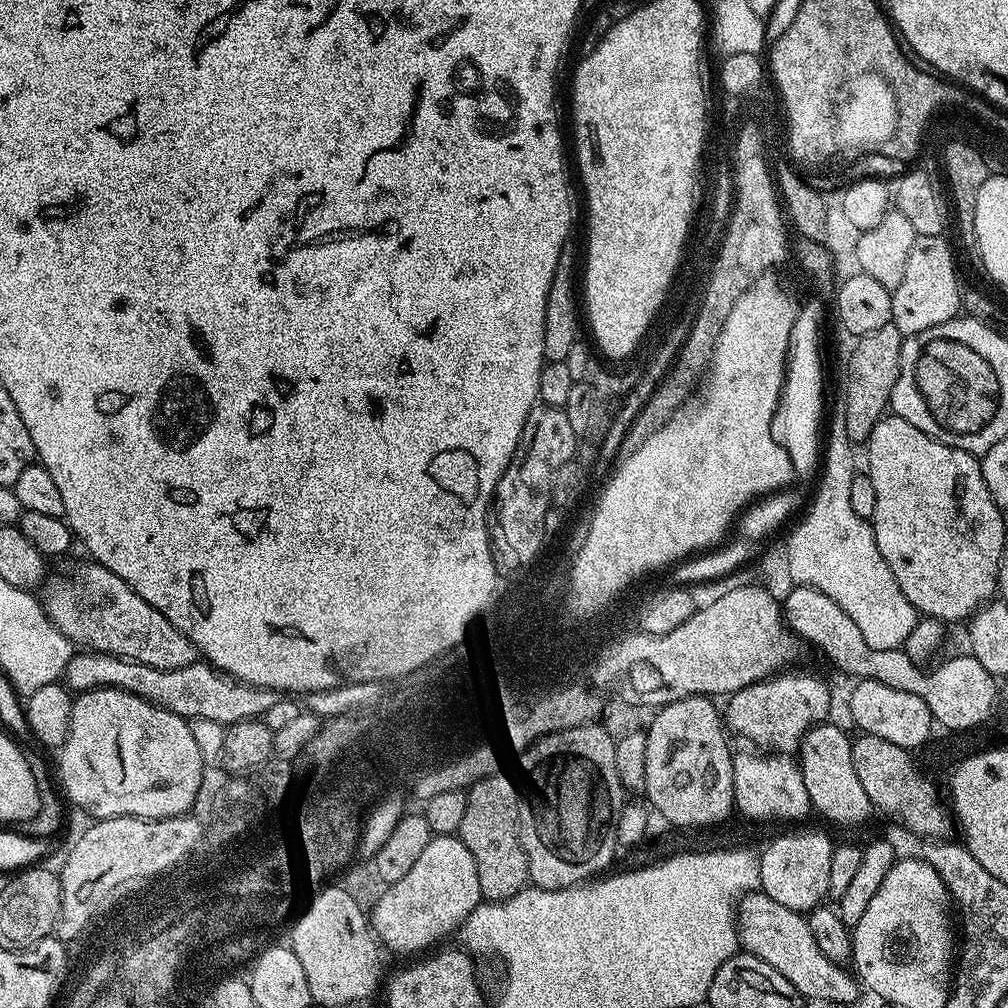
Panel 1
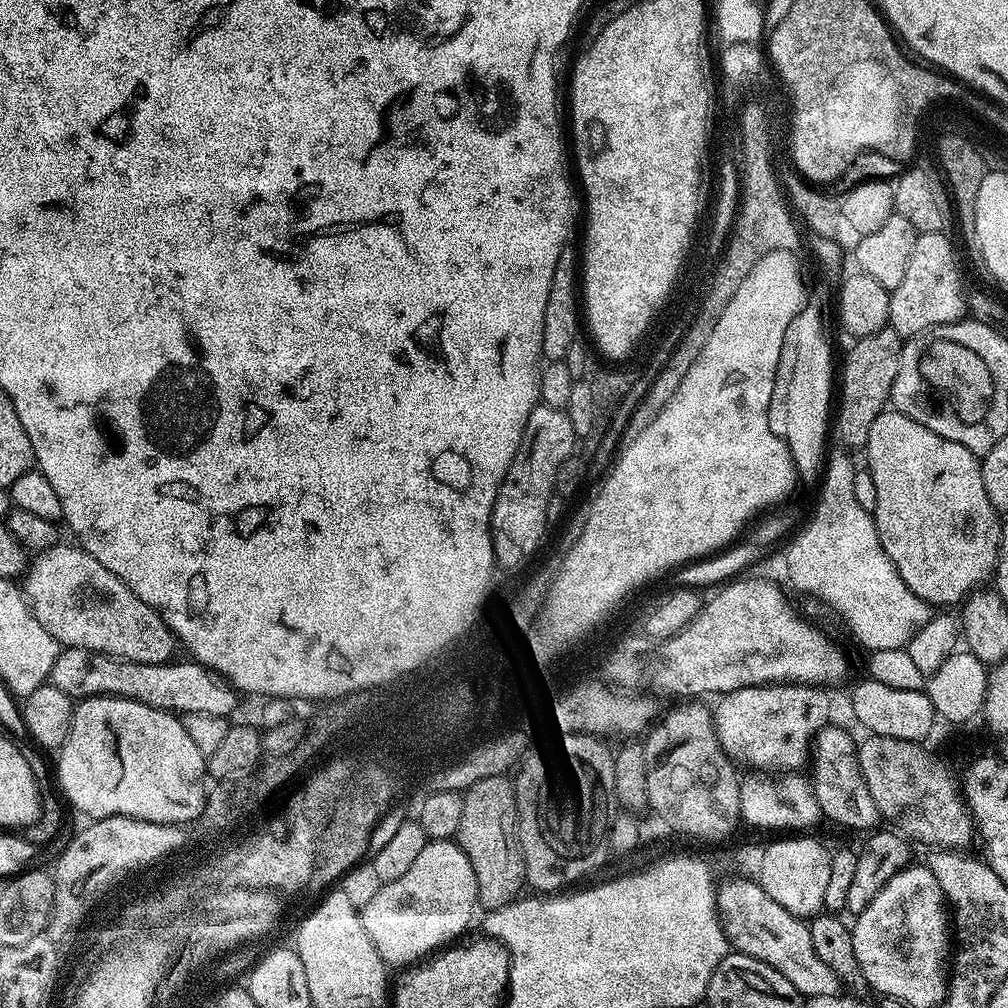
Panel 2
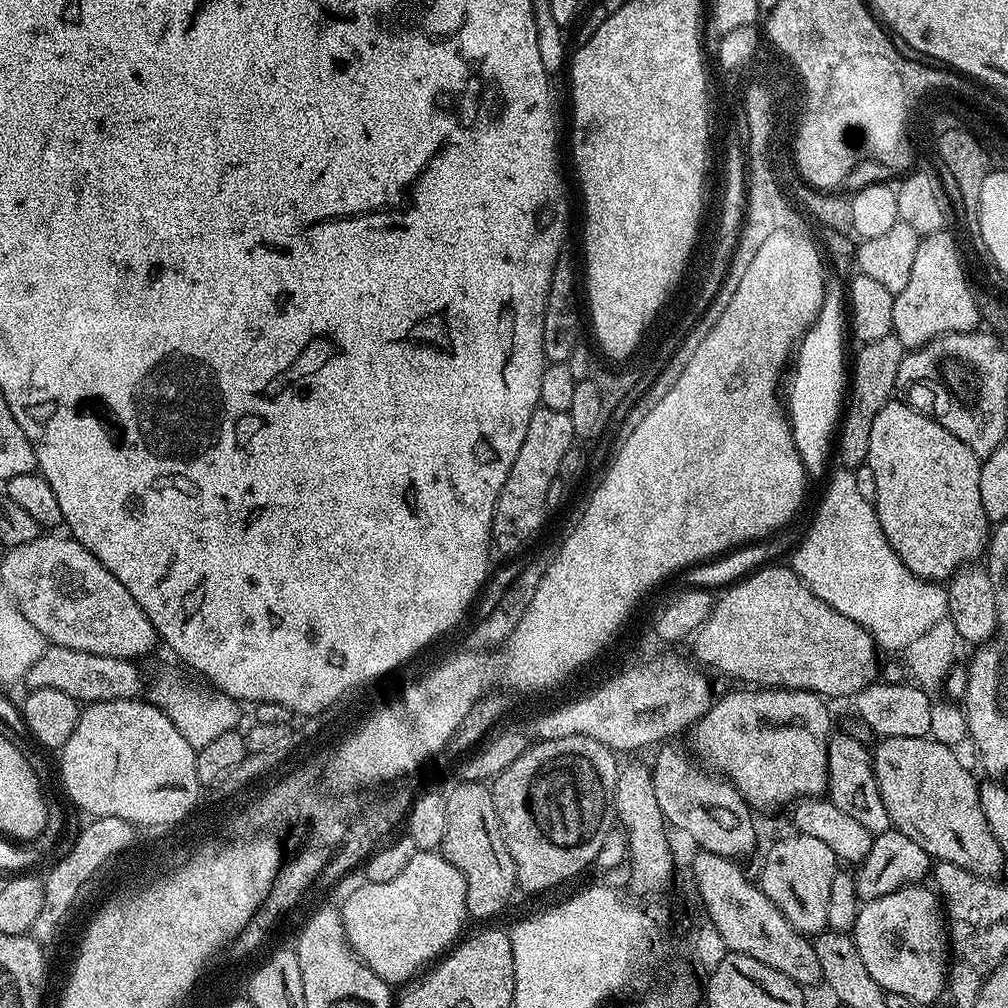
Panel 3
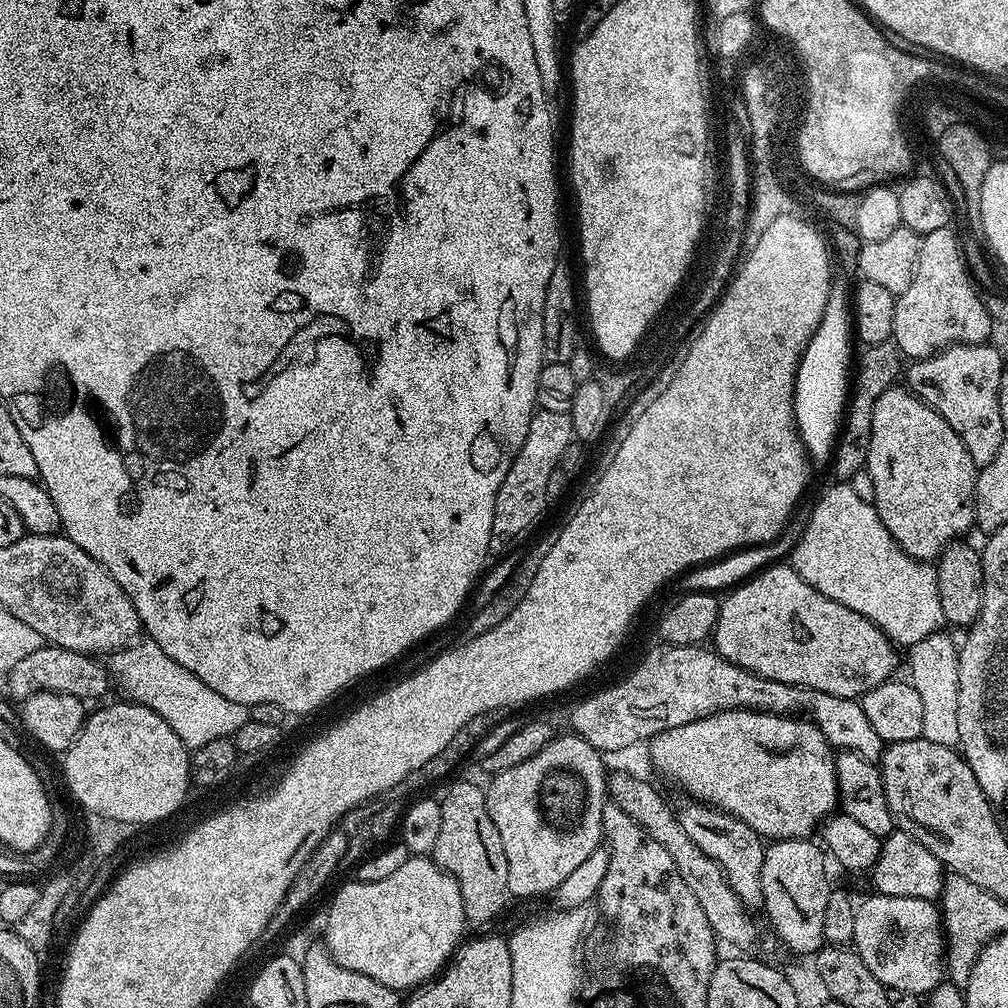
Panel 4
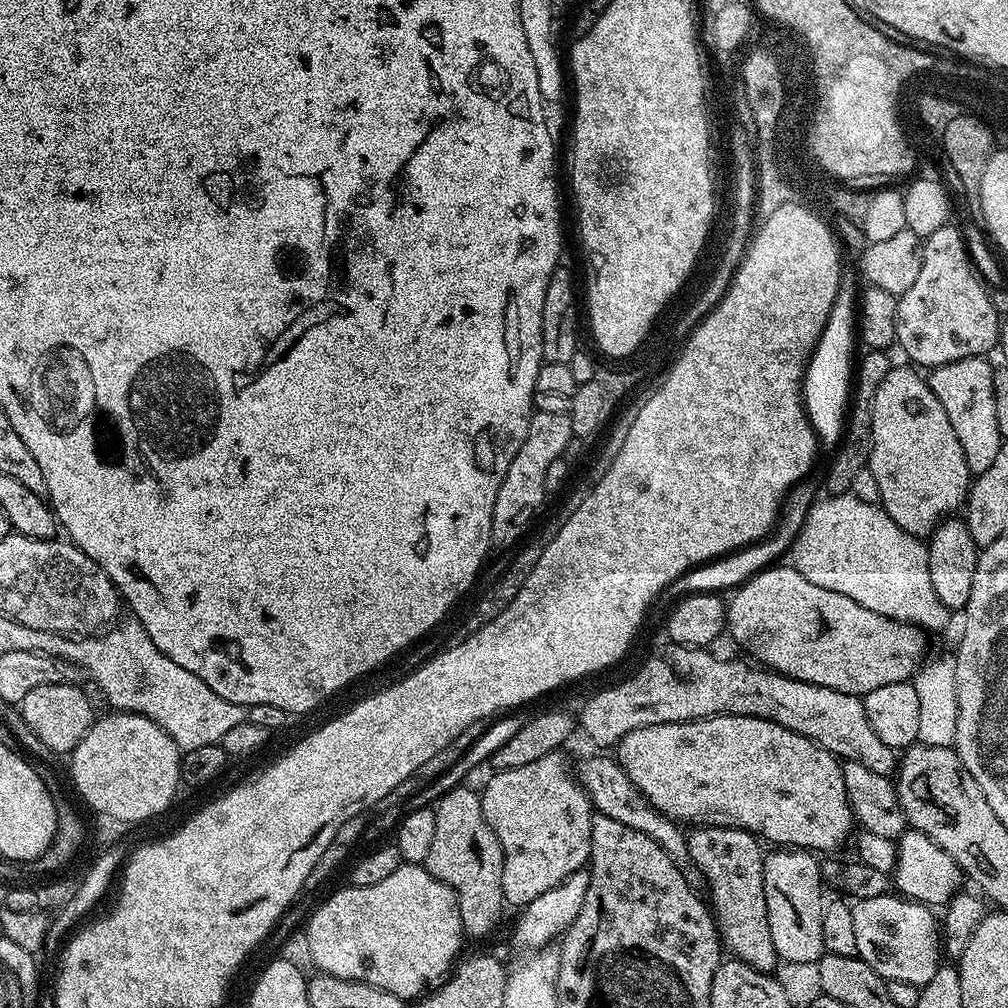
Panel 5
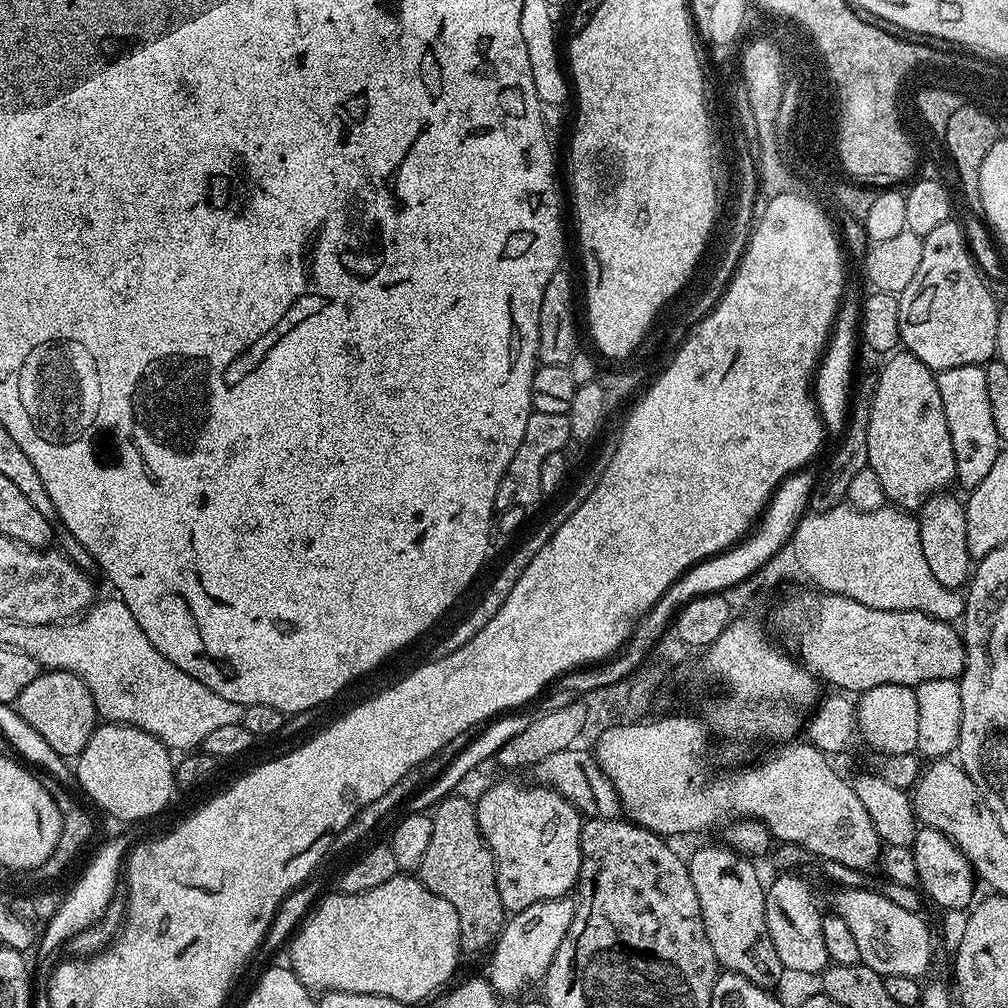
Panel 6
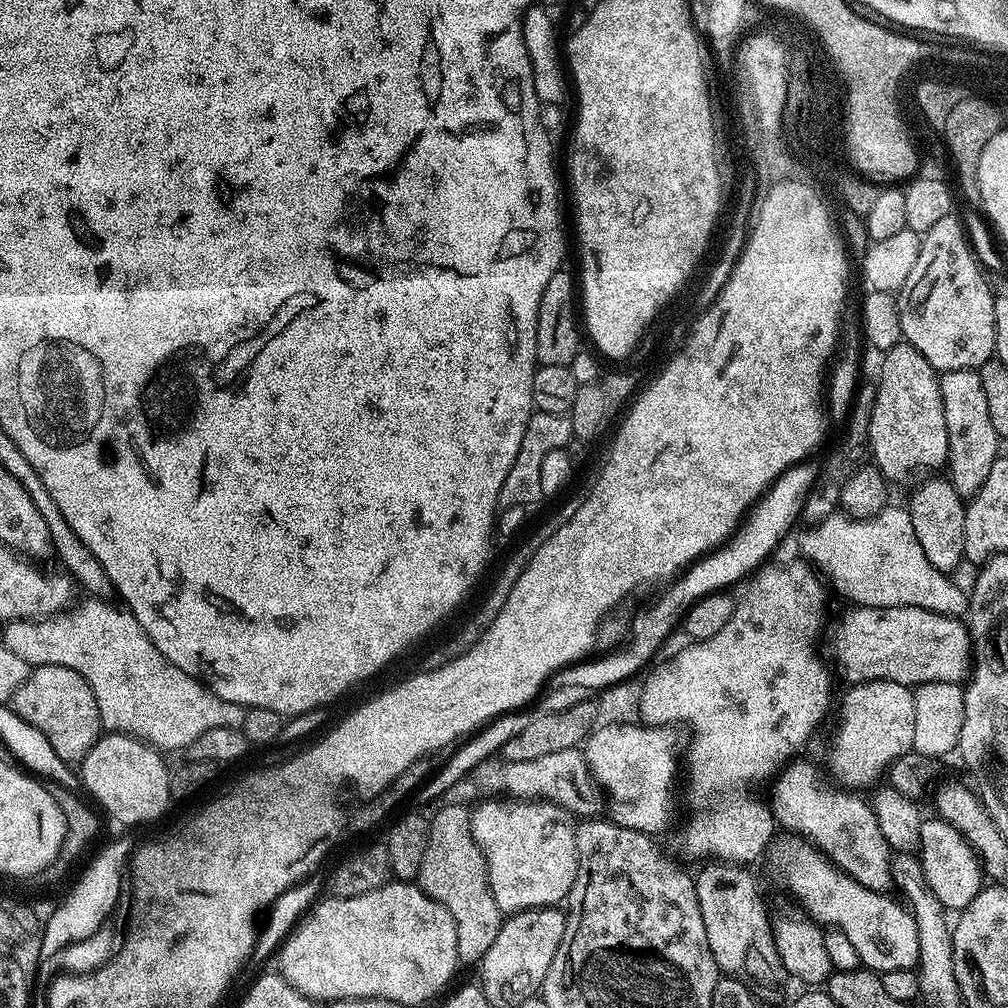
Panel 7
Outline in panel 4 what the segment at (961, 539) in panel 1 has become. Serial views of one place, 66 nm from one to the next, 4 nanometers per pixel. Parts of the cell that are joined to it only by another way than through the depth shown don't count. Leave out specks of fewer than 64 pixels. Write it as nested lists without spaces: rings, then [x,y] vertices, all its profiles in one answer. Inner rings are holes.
[[[907,387],[887,388],[878,402],[874,402],[866,471],[870,478],[874,478],[874,503],[878,518],[882,518],[882,526],[890,530],[894,542],[898,542],[910,558],[935,561],[950,544],[967,537],[964,535],[968,531],[973,531],[978,466],[970,458],[962,438],[954,434],[950,422],[946,422],[942,414],[938,414],[925,400],[919,400]]]

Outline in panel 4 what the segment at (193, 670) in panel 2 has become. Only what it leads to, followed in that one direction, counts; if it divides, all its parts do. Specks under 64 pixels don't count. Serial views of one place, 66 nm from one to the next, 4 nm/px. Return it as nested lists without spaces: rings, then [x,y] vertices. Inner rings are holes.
[[[45,643],[38,650],[34,650],[34,654],[26,654],[26,658],[18,662],[18,666],[7,672],[7,695],[13,701],[23,702],[39,692],[57,692],[91,702],[108,692],[108,672],[96,660],[99,659],[87,652],[75,652],[60,648],[57,644]]]

